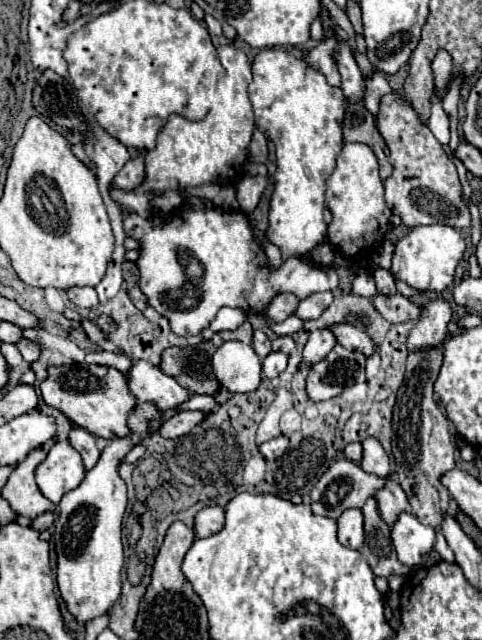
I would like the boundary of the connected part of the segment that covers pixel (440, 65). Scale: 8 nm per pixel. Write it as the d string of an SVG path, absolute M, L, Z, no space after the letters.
M440 50L432 62L432 68L434 68L434 80L436 80L436 86L438 88L444 88L450 80L450 74L452 74L452 60L450 60L450 54L446 50Z

